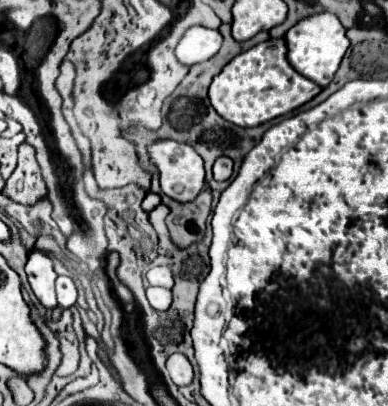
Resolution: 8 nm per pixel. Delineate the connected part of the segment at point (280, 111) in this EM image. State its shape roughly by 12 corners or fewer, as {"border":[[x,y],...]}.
{"border":[[266,40],[214,76],[214,110],[260,126],[322,88]]}

